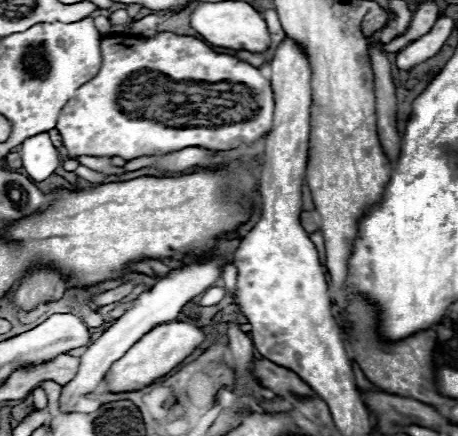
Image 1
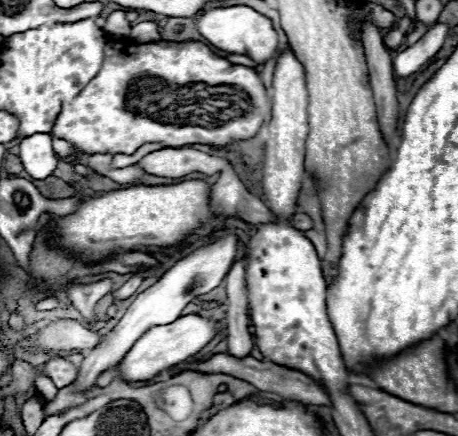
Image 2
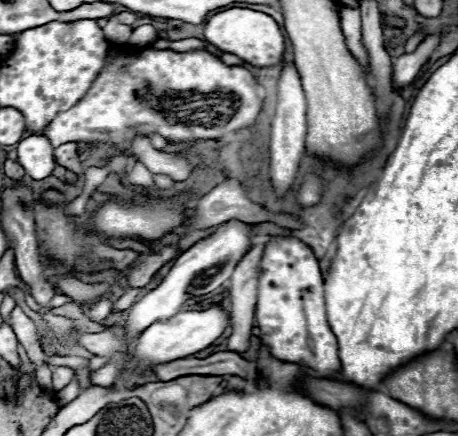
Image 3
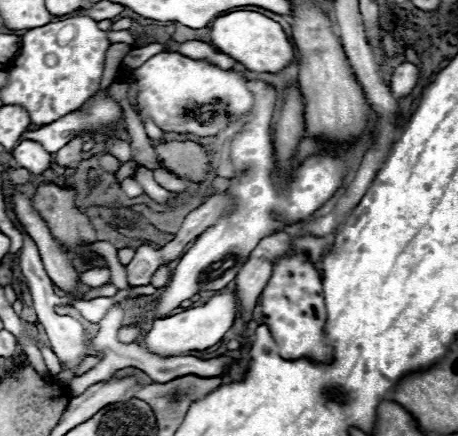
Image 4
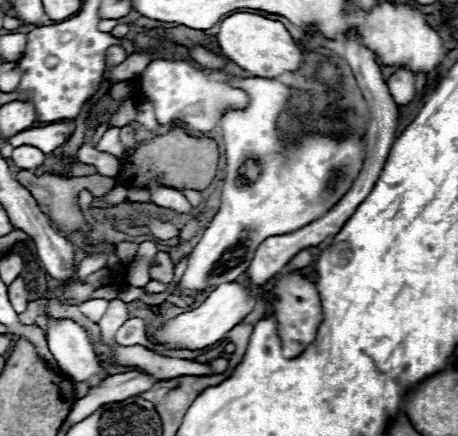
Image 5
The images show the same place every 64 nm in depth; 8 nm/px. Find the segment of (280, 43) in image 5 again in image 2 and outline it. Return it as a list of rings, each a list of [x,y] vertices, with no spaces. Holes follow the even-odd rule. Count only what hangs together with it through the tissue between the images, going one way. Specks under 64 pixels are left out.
[[[220,6],[220,8],[204,8],[198,18],[196,26],[200,34],[216,48],[226,50],[230,54],[246,54],[258,64],[264,64],[278,52],[278,34],[272,28],[270,20],[250,6]]]

